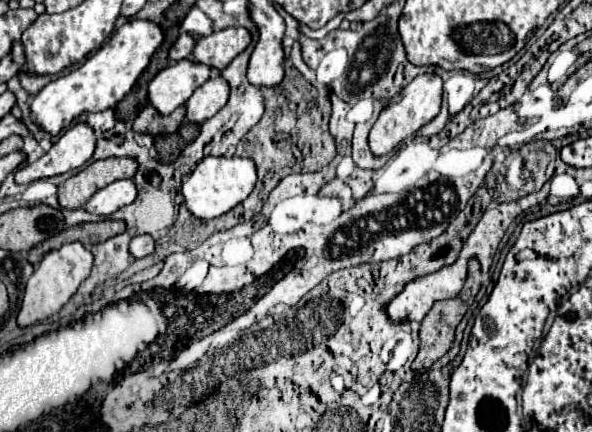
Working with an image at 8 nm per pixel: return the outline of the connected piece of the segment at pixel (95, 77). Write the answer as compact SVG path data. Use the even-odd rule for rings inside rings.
M130 19L124 23L106 45L102 45L86 63L68 75L50 81L40 93L34 95L30 111L36 119L36 125L56 137L60 131L68 129L74 117L82 113L98 113L104 109L114 109L124 95L134 87L140 73L148 67L152 53L160 47L164 35L154 21Z

